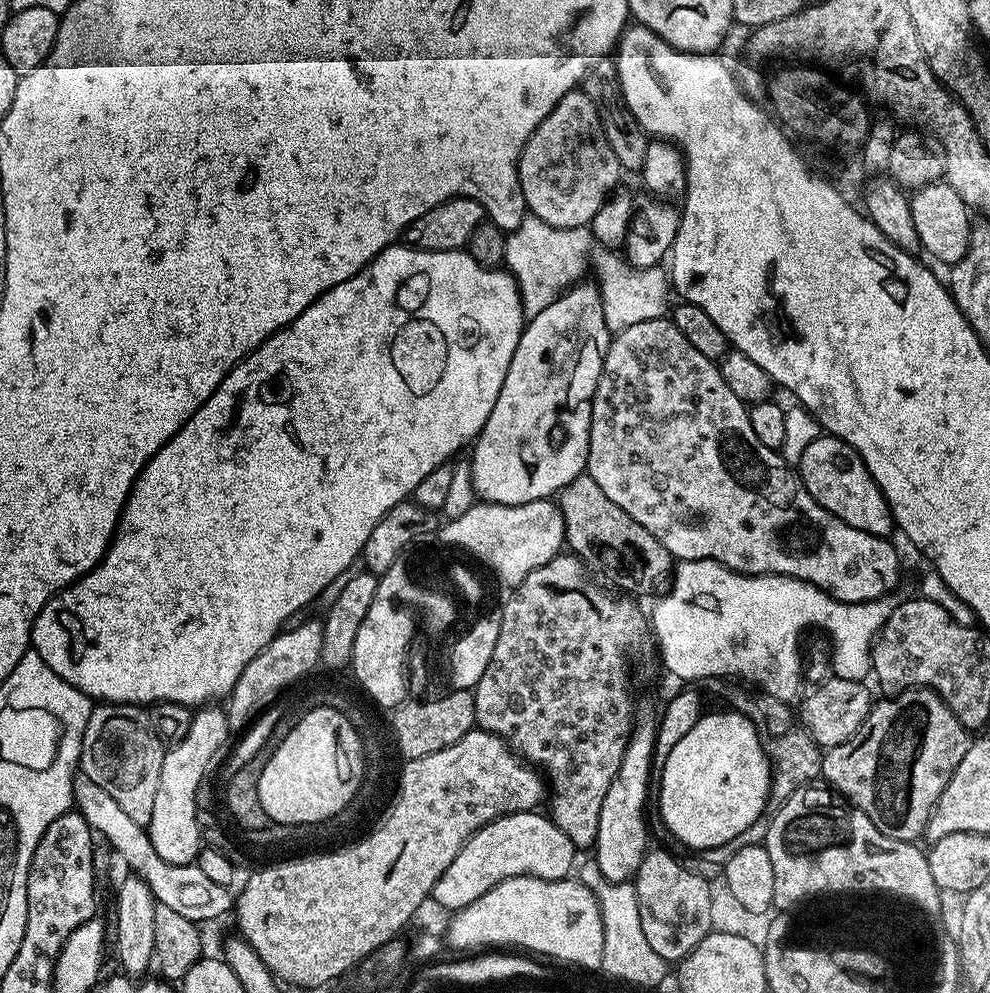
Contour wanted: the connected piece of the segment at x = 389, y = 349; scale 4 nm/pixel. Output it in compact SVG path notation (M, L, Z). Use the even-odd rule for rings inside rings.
M393 246L384 248L367 264L354 278L346 278L346 282L338 282L330 290L326 290L314 301L309 308L302 310L294 322L287 324L282 330L278 330L269 340L262 342L262 346L254 349L245 360L240 361L236 367L231 368L226 374L226 378L210 394L210 398L197 410L163 446L158 449L150 459L148 465L140 471L140 476L134 482L132 492L124 502L124 512L120 516L120 525L116 527L116 535L112 538L112 543L108 545L108 550L104 554L104 559L90 569L87 574L69 584L61 592L48 599L48 605L41 610L38 618L32 627L31 647L70 686L82 690L93 701L107 702L109 704L139 704L141 706L151 706L162 702L178 702L189 706L208 706L213 702L223 701L232 692L234 682L238 682L238 674L246 670L250 658L254 658L260 651L269 644L275 636L287 625L288 620L297 614L303 613L303 608L308 603L319 601L320 595L346 570L346 566L356 564L361 559L366 538L370 538L374 526L382 522L384 515L394 506L398 506L403 500L409 499L412 492L438 466L449 463L455 452L460 452L469 447L479 437L483 428L486 428L486 418L494 412L494 402L498 402L502 382L506 382L506 374L510 372L510 358L514 358L514 350L518 346L518 338L524 332L526 319L523 312L523 302L520 300L519 286L516 279L508 270L501 270L496 266L479 264L467 250L457 250L454 252L423 252L421 248L411 246Z

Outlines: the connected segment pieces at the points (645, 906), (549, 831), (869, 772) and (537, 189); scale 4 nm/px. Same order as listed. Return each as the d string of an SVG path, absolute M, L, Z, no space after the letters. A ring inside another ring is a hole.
M655 848L644 853L642 866L638 866L634 877L642 931L659 958L679 962L713 931L710 920L711 886L709 881L686 870L683 859L675 860L666 849Z
M529 810L497 816L472 833L462 850L458 850L458 858L454 858L454 862L446 866L442 878L434 882L431 899L436 900L437 906L449 908L449 913L455 914L470 906L470 902L482 898L486 890L494 890L498 882L519 876L533 876L539 880L565 879L577 863L578 849L570 842L570 838L566 838L566 834L562 834L562 830L558 830L553 820L538 813Z
M908 688L880 699L853 736L823 753L822 776L849 804L862 810L882 834L915 841L942 790L946 790L946 782L962 762L970 732L932 688Z
M582 90L567 92L530 134L520 155L520 185L527 211L550 226L591 225L605 200L621 183L622 169L598 118L594 102Z

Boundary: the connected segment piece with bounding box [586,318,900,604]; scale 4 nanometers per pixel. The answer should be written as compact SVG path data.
M671 319L638 322L611 337L612 345L607 345L604 353L604 369L592 395L592 417L590 418L590 438L588 439L588 466L586 475L598 482L598 487L612 499L634 522L646 526L662 546L677 561L681 560L716 560L724 564L731 572L741 572L744 576L793 576L813 584L829 592L836 600L847 604L861 604L871 600L883 600L896 588L900 580L900 556L891 544L891 539L874 534L866 534L846 522L842 518L832 516L806 490L799 475L790 469L789 461L780 455L777 449L762 446L762 441L754 435L750 426L748 408L726 386L726 378L722 378L717 361L706 358L699 350L694 350L690 342L686 342L686 334L678 330Z

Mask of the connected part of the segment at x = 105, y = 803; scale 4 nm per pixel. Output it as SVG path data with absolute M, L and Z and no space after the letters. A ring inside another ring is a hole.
M83 774L77 775L74 781L74 804L81 816L86 818L86 822L92 828L97 837L105 836L112 846L111 851L124 859L124 864L133 873L143 876L144 881L154 894L157 904L175 910L176 913L182 914L182 918L190 918L197 922L203 920L216 920L219 916L224 916L233 911L234 892L232 888L218 886L196 863L175 864L166 862L158 858L158 850L148 837L147 827L141 826L138 822L132 821L122 806L118 806L116 799L111 794L106 794L98 782L94 782Z

